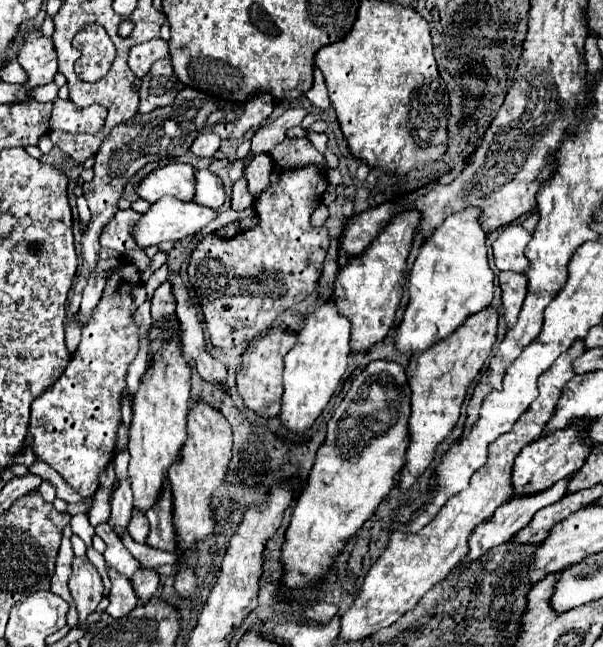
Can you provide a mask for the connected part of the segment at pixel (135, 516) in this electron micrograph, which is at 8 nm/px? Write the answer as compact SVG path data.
M133 510L133 512L131 512L131 520L129 520L127 530L129 530L129 534L133 536L135 542L145 542L147 534L149 534L149 524L147 524L145 514Z

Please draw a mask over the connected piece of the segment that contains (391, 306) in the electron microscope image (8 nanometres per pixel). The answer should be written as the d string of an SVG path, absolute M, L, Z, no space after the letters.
M405 210L391 218L387 228L379 232L373 244L359 256L353 256L339 270L335 280L335 306L339 314L351 320L351 350L369 350L381 342L395 326L395 312L403 294L403 280L407 272L407 256L411 252L413 236L419 228L421 214L417 210Z

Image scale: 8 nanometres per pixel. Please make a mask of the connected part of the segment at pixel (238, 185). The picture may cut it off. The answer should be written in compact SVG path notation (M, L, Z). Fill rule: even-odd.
M239 180L233 184L233 194L231 194L231 208L233 210L245 210L253 204L253 196L247 190L247 180Z

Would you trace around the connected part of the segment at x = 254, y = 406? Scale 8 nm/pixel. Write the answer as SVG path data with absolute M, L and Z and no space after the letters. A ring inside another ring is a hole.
M273 326L265 336L251 340L247 350L241 354L241 368L237 372L237 390L245 400L245 406L261 416L277 416L281 412L281 394L283 394L283 356L293 348L295 334L285 326Z

